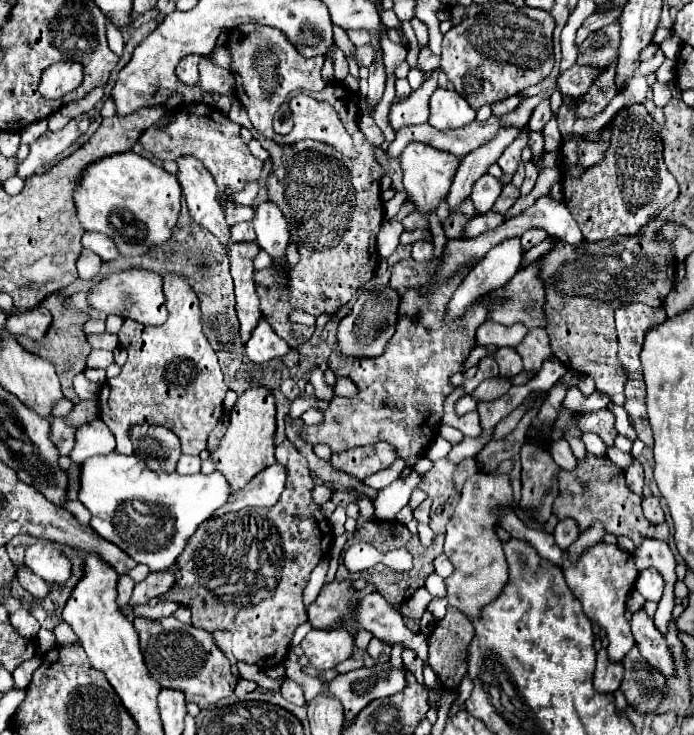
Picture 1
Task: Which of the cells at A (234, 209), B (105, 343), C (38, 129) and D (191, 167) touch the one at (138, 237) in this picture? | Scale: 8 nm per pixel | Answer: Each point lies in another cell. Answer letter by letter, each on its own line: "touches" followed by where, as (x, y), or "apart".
A: apart
B: apart
C: apart
D: touches (179, 185)

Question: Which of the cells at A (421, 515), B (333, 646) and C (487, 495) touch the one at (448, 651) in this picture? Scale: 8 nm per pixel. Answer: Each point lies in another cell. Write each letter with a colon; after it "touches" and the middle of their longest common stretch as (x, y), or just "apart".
A: apart
B: apart
C: touches (460, 611)

